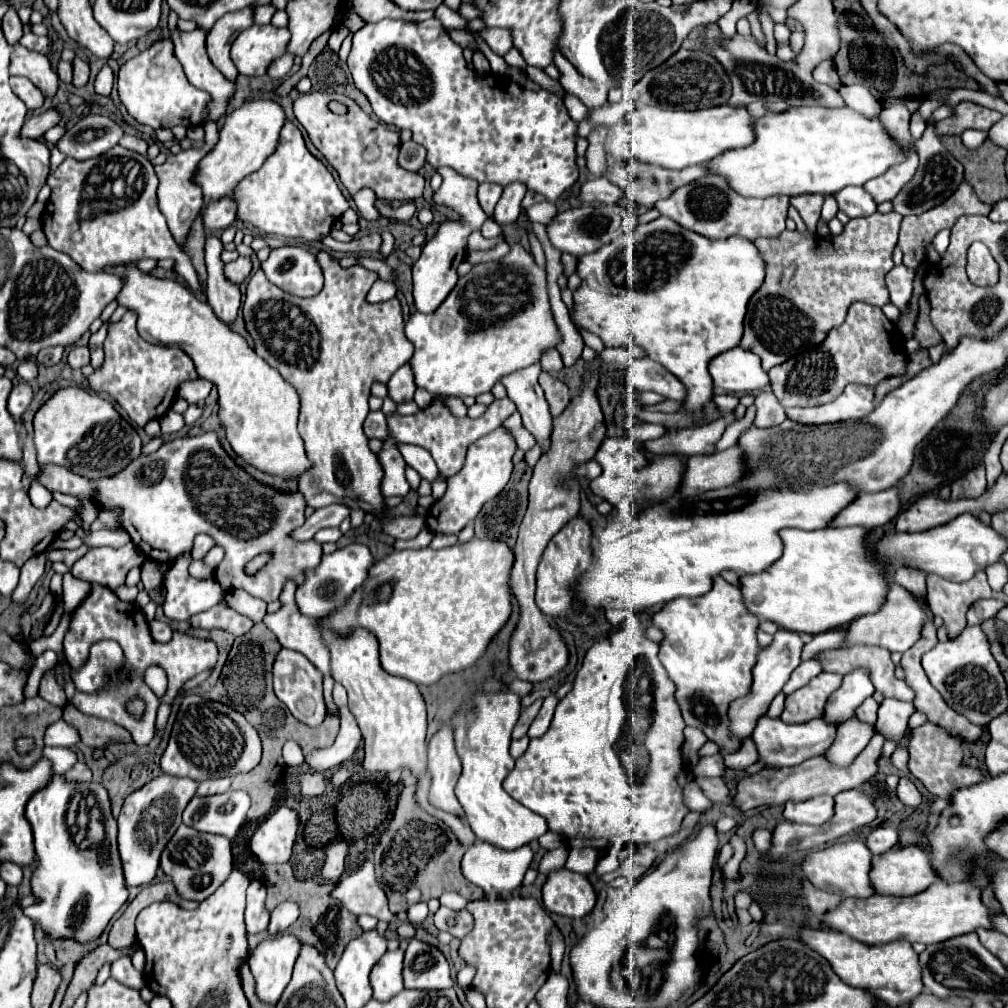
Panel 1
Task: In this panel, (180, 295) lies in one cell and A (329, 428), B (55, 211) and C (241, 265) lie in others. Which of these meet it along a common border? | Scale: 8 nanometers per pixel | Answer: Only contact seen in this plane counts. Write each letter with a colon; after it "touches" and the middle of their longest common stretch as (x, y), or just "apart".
A: touches (299, 405)
B: touches (192, 291)
C: apart

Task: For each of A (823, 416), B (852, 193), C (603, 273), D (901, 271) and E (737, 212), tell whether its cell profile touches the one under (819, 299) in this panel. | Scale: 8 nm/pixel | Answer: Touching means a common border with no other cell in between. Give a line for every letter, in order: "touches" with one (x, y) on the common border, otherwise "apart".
A: apart
B: touches (863, 216)
C: touches (754, 291)
D: touches (886, 284)
E: touches (769, 237)

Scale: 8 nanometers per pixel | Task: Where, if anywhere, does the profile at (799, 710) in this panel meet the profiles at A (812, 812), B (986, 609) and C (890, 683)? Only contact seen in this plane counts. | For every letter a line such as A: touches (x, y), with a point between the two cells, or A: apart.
A: apart
B: apart
C: touches (833, 672)

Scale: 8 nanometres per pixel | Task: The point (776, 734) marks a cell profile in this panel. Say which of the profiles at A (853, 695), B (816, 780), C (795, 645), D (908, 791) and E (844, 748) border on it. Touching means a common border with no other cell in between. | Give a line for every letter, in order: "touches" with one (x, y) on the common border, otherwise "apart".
A: touches (830, 720)
B: touches (802, 761)
C: touches (756, 723)
D: apart
E: touches (834, 739)

